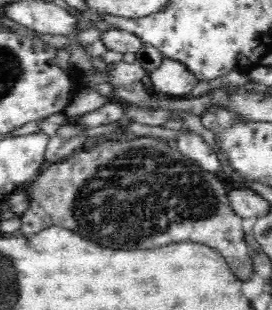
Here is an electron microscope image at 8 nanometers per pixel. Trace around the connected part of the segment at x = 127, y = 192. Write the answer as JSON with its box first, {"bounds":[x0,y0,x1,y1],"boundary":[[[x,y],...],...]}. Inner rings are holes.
{"bounds":[22,137,254,281],"boundary":[[[138,137],[122,143],[106,141],[92,149],[76,151],[70,159],[42,169],[42,173],[26,185],[28,209],[22,213],[22,233],[32,237],[52,225],[60,225],[112,249],[152,249],[178,243],[208,245],[226,257],[232,273],[242,281],[250,281],[254,275],[252,251],[244,239],[242,217],[238,217],[230,205],[228,189],[230,185],[224,179],[202,171],[194,159],[186,157],[178,147],[170,147],[164,139]],[[116,195],[124,195],[124,205],[120,199],[112,199]],[[162,195],[170,205],[162,205]]]}

